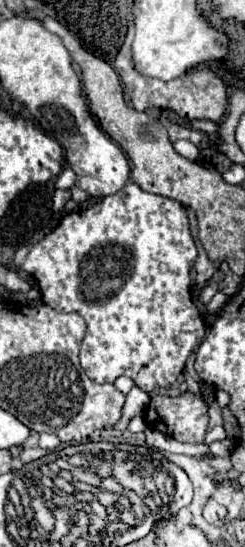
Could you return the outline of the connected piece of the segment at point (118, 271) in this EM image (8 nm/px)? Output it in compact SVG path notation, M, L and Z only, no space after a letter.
M127 182L117 194L103 198L101 202L85 208L85 210L75 210L71 214L67 214L57 228L53 228L47 236L43 236L27 254L25 262L23 262L23 270L27 274L31 274L41 290L41 298L45 304L53 304L53 308L57 312L77 312L83 316L83 320L87 322L87 332L85 338L81 342L81 352L79 352L79 360L81 366L85 370L85 374L97 382L97 384L105 384L105 382L115 382L119 376L129 376L137 388L141 388L143 392L153 392L161 386L171 386L177 382L177 376L183 372L185 362L189 358L189 354L197 348L197 344L203 340L205 336L205 324L199 316L199 310L193 304L191 298L191 268L197 260L197 246L193 242L193 236L189 232L189 218L185 212L185 206L179 204L177 200L165 198L165 196L157 196L157 194L149 194L145 190L141 190L135 182Z

